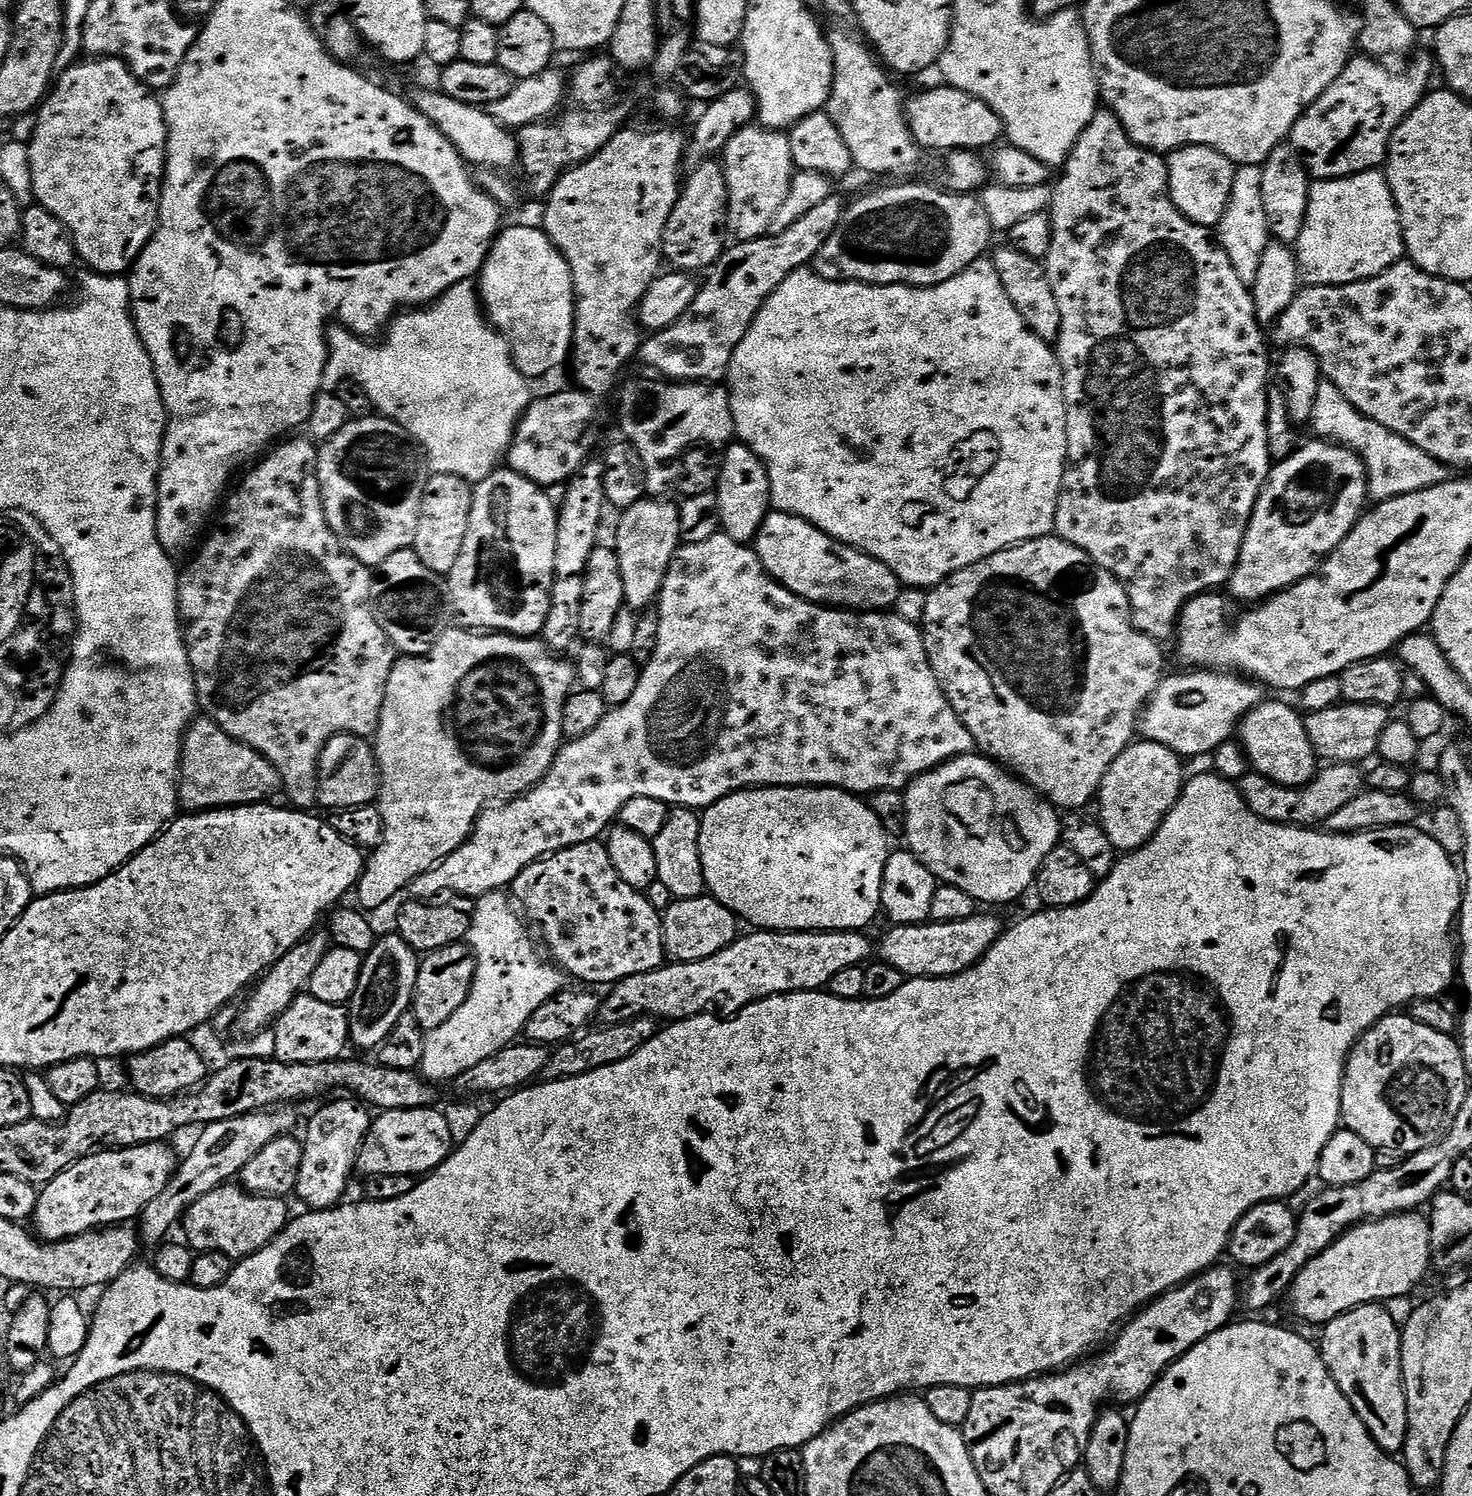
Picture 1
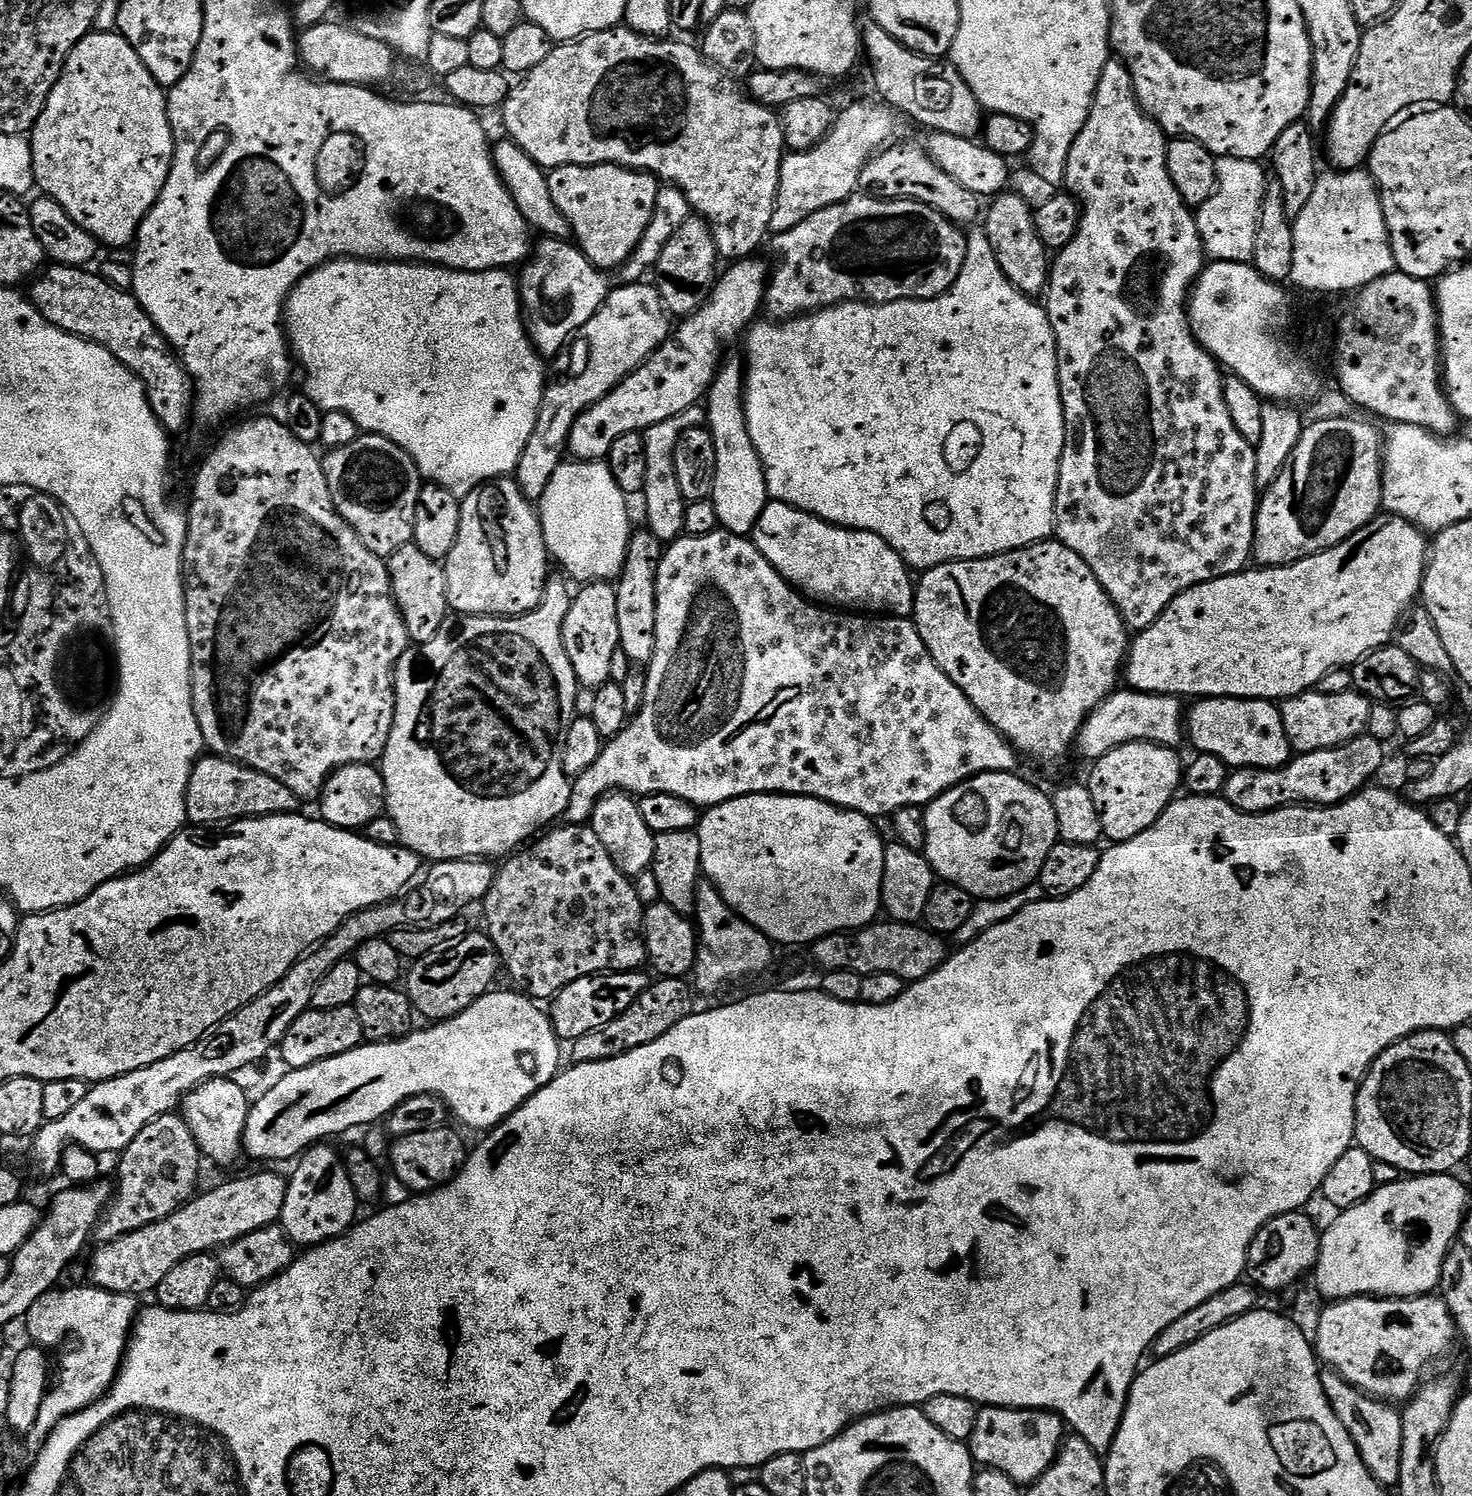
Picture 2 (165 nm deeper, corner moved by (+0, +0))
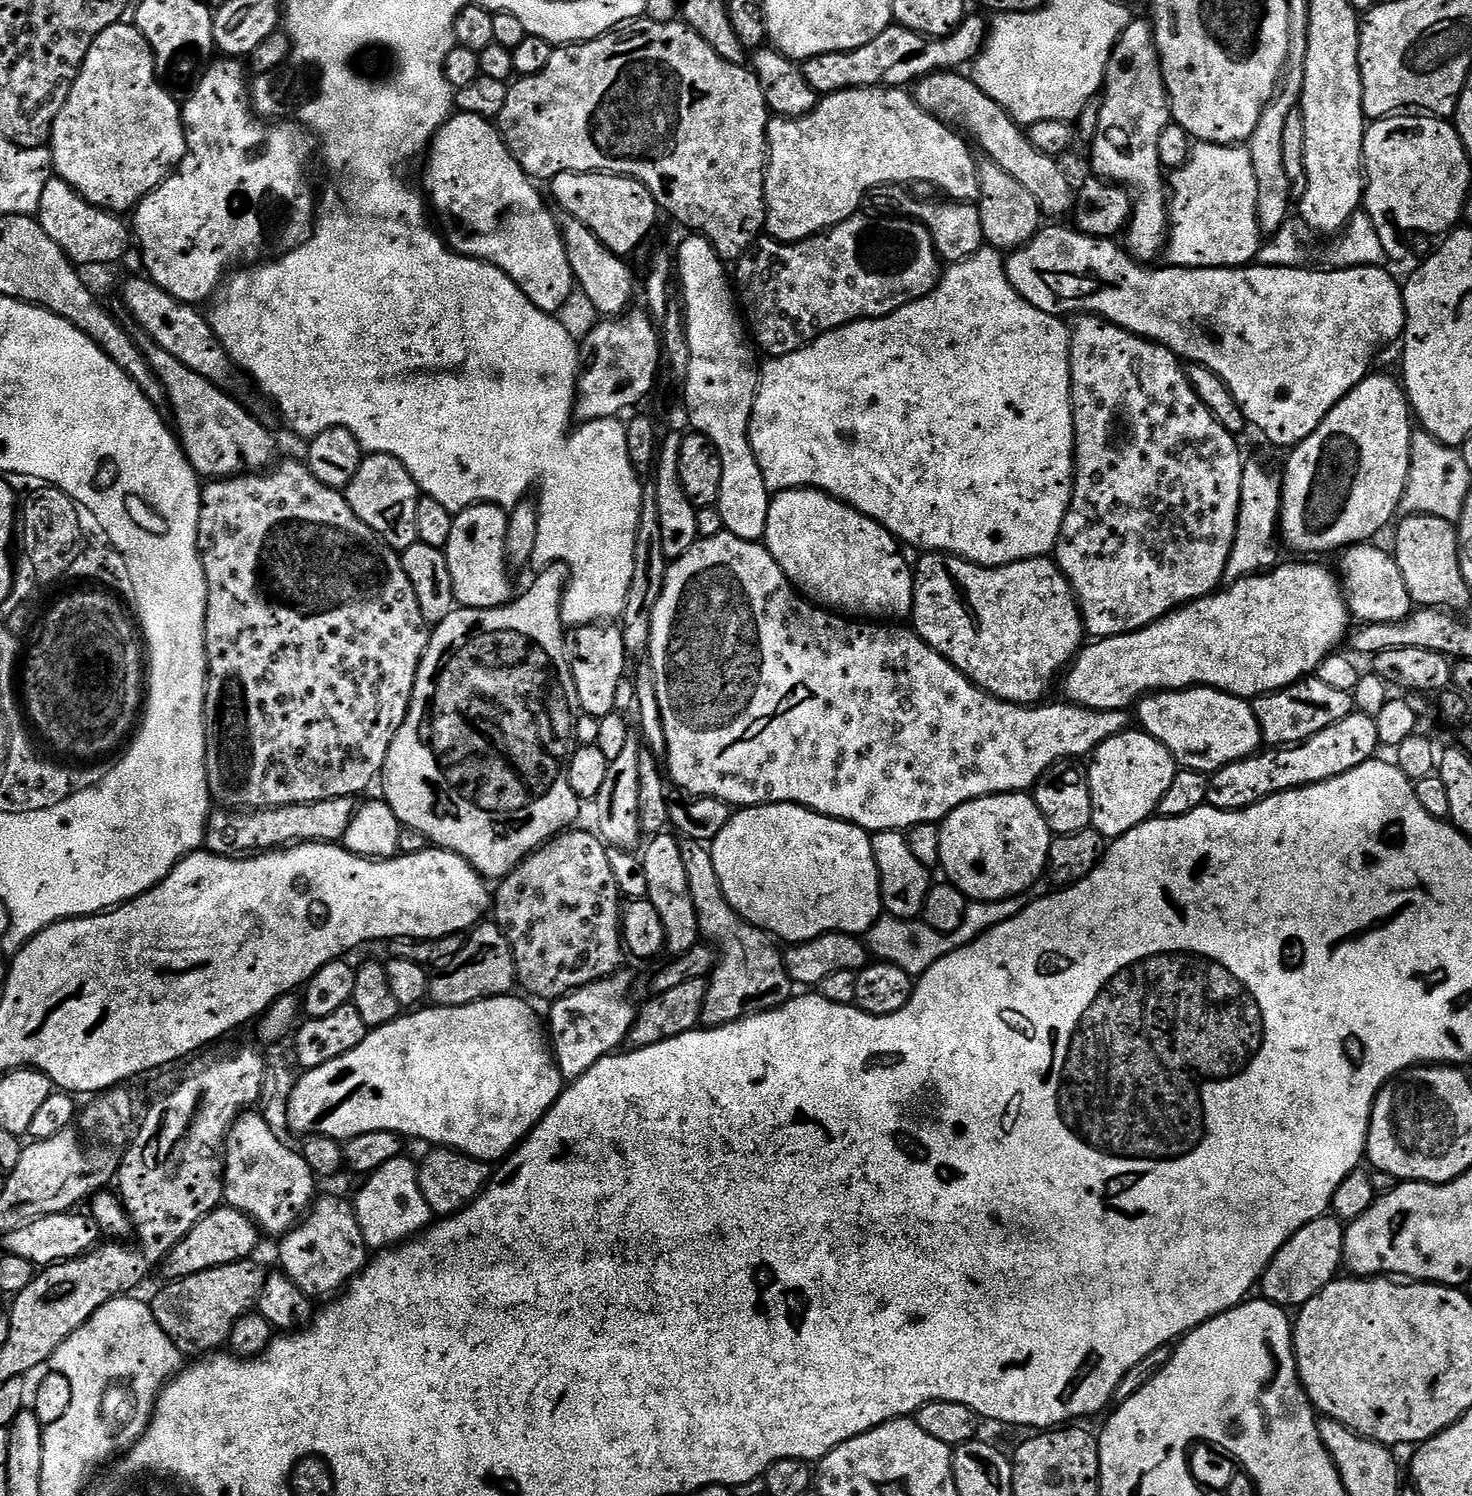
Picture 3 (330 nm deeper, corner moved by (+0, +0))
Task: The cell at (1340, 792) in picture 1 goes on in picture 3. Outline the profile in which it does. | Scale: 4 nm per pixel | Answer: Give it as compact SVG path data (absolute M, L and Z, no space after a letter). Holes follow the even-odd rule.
M1353 710L1349 716L1342 718L1342 722L1326 726L1326 730L1314 734L1303 744L1264 750L1268 752L1261 751L1244 760L1235 760L1233 764L1227 764L1211 773L1208 781L1208 804L1225 810L1249 808L1279 792L1289 792L1295 788L1305 788L1323 780L1338 778L1354 770L1354 766L1362 766L1373 759L1377 755L1376 748L1380 747L1375 716Z

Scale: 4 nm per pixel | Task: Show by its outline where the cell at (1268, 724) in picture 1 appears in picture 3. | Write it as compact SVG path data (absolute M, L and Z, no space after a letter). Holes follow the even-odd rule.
M1182 688L1179 690L1165 690L1162 692L1151 693L1139 701L1140 708L1140 724L1139 727L1148 735L1153 736L1158 742L1162 742L1162 746L1166 746L1166 750L1170 750L1170 754L1175 758L1180 768L1189 768L1195 772L1211 774L1220 768L1224 768L1227 764L1233 764L1235 760L1244 760L1248 756L1253 755L1261 747L1262 737L1260 735L1260 727L1258 726L1258 718L1254 718L1254 710L1251 703L1247 699L1231 696L1229 692L1219 692L1217 688Z

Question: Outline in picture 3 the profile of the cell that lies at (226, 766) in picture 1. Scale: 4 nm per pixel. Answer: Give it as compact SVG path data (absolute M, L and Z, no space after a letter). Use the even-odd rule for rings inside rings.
M343 796L322 802L291 804L277 808L212 810L208 813L203 847L220 856L240 856L293 844L335 844L343 841L346 826L350 826L350 818L355 814L357 807L357 801L353 797Z

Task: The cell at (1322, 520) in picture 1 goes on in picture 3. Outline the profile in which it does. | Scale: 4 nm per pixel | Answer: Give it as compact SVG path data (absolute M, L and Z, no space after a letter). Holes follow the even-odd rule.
M1370 374L1361 384L1354 386L1354 390L1350 390L1350 394L1346 394L1346 398L1342 398L1342 402L1338 402L1338 406L1334 406L1334 410L1330 410L1330 414L1320 423L1318 430L1314 430L1314 434L1310 434L1310 438L1306 438L1287 453L1288 465L1285 466L1284 472L1282 471L1284 497L1280 503L1280 534L1287 547L1289 544L1290 547L1297 548L1300 552L1332 552L1335 548L1343 550L1352 547L1354 544L1371 541L1376 538L1372 536L1378 535L1392 519L1394 519L1393 521L1397 519L1400 512L1400 503L1406 490L1408 475L1410 474L1410 466L1412 465L1414 416L1410 411L1408 394L1404 391L1403 383L1397 377L1395 380L1392 376L1376 375Z

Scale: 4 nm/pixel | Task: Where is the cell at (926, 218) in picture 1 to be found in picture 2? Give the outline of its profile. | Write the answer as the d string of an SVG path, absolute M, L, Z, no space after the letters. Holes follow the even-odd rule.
M853 194L848 199L838 202L834 206L826 206L810 218L806 218L798 226L794 226L788 232L777 232L771 237L772 252L776 255L775 266L771 269L764 293L764 308L769 312L771 319L783 322L789 318L803 316L810 312L819 312L821 308L829 308L835 304L846 304L849 302L867 302L869 304L889 304L899 300L933 300L948 292L950 286L962 274L962 266L966 262L966 250L968 249L968 238L965 229L958 224L952 224L938 210L934 210L925 204L919 204L917 200L879 200L873 196Z

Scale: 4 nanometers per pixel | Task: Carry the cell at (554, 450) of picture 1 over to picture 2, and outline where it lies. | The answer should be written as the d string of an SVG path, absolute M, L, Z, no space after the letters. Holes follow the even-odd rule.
M749 258L747 260L738 260L727 265L728 269L721 271L719 273L718 279L711 286L711 292L708 295L708 299L699 309L691 316L681 319L679 321L680 329L673 331L669 335L668 339L663 340L658 346L658 350L654 350L649 354L648 359L644 361L642 366L638 366L638 370L634 370L629 374L621 384L618 385L610 394L606 394L606 398L602 398L594 406L590 406L585 412L580 415L574 422L574 426L570 430L570 438L568 439L568 452L571 453L577 461L580 462L604 462L607 461L608 455L610 454L610 446L614 446L614 442L618 442L618 438L622 438L622 434L630 434L631 432L639 432L641 434L647 432L650 426L654 426L658 422L666 422L666 418L674 418L678 414L682 414L686 410L697 407L705 399L706 393L709 388L711 388L713 382L716 381L716 374L718 369L722 364L722 355L720 356L720 351L723 350L724 344L728 344L736 335L743 333L745 329L749 327L757 319L756 316L759 312L762 312L764 308L764 293L766 291L766 285L768 283L768 277L770 275L770 270L768 266L764 266L763 262L756 260L760 258Z

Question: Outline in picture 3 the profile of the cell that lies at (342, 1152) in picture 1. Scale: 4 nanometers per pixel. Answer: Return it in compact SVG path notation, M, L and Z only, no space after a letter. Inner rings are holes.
M317 1195L304 1219L291 1228L279 1244L279 1267L309 1298L335 1297L370 1259L370 1249L364 1242L353 1201L340 1196Z

